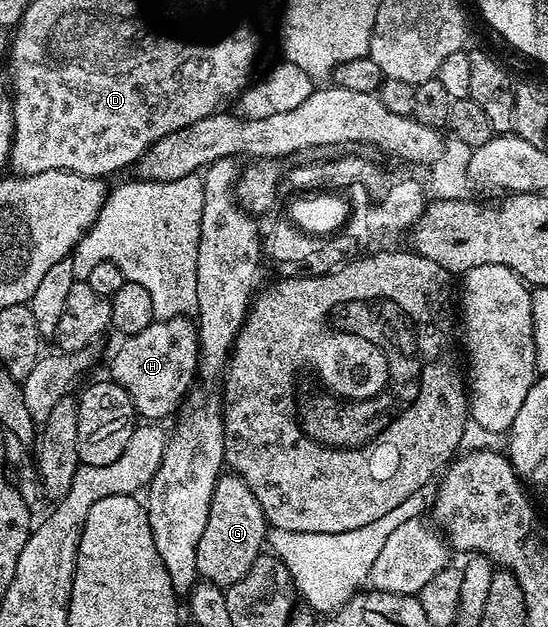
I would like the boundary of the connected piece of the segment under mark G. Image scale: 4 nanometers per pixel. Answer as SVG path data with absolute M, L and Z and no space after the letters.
M220 475L213 490L205 534L201 534L201 542L197 542L197 570L200 577L206 583L224 590L230 588L245 578L245 574L249 574L249 566L253 566L255 559L264 551L268 536L269 525L261 510L261 502L253 498L253 490L245 486L240 476Z

